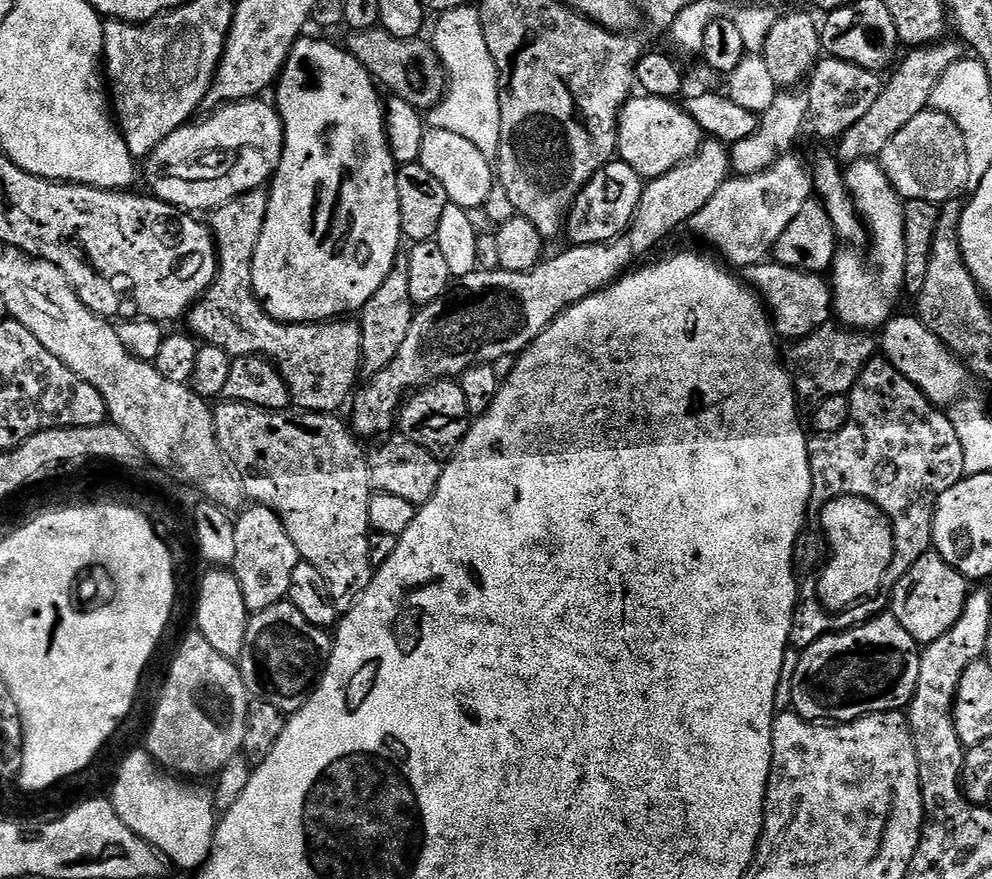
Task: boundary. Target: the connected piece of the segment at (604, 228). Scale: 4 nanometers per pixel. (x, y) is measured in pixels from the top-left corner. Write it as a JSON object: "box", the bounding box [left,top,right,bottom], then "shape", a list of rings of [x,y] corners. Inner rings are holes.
{"box":[566,162,645,244],"shape":[[[613,162],[607,164],[587,186],[580,191],[579,198],[572,203],[572,211],[566,221],[567,235],[586,238],[587,243],[598,244],[620,235],[626,228],[626,214],[636,211],[636,204],[644,189],[645,181],[629,164]],[[625,212],[625,216],[624,216]]]}

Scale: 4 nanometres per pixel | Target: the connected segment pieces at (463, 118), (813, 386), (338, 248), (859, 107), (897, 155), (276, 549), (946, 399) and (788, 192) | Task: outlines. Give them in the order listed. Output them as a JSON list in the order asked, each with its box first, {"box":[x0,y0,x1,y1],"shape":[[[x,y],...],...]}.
[{"box":[427,7,502,157],"shape":[[[479,7],[442,12],[437,20],[440,21],[430,35],[430,43],[448,72],[448,90],[443,100],[427,113],[427,123],[431,128],[451,130],[468,142],[473,142],[486,156],[497,157],[501,146],[502,122],[500,75],[490,54],[490,46],[486,46]]]},{"box":[782,322,878,402],"shape":[[[839,322],[823,324],[814,334],[787,345],[788,353],[782,356],[782,363],[788,369],[788,376],[796,388],[801,401],[819,402],[835,396],[848,396],[858,382],[865,366],[877,355],[878,340],[864,330],[849,330]]]},{"box":[254,38,402,324],"shape":[[[300,38],[292,48],[278,83],[275,85],[276,100],[274,107],[280,113],[284,127],[284,153],[276,175],[270,181],[268,209],[262,226],[262,238],[258,238],[258,250],[254,250],[254,290],[260,299],[260,305],[282,324],[319,324],[349,314],[359,313],[361,308],[378,294],[378,286],[386,282],[390,270],[396,265],[397,256],[401,255],[402,233],[400,231],[400,207],[398,206],[398,165],[388,145],[388,132],[384,129],[385,101],[380,101],[381,89],[373,76],[354,58],[347,47],[331,44],[328,40],[306,40]]]},{"box":[806,58,882,140],"shape":[[[833,58],[821,59],[806,86],[808,97],[808,118],[815,132],[826,140],[838,140],[878,102],[882,87],[881,77],[877,73],[855,65],[854,62]]]},{"box":[878,110,970,206],"shape":[[[929,110],[918,114],[899,132],[878,157],[892,182],[892,187],[905,201],[924,199],[937,206],[943,206],[949,200],[957,199],[967,184],[970,184],[970,154],[966,148],[966,138],[946,114]]]},{"box":[230,506,302,614],"shape":[[[248,506],[235,517],[235,522],[234,539],[238,554],[234,554],[230,568],[238,586],[242,586],[242,598],[246,598],[249,613],[255,614],[281,603],[287,597],[294,566],[302,561],[294,542],[290,542],[290,534],[286,534],[286,526],[280,521],[280,515],[274,510]]]},{"box":[882,315,970,406],"shape":[[[893,315],[892,319],[882,329],[883,355],[894,365],[897,370],[932,404],[937,406],[951,406],[965,395],[964,383],[970,380],[970,373],[949,348],[922,322],[919,315],[912,316]]]},{"box":[690,155,813,270],"shape":[[[796,155],[782,156],[771,168],[753,176],[733,175],[690,221],[693,234],[713,244],[733,269],[743,270],[767,261],[773,255],[778,238],[786,234],[786,226],[790,226],[790,222],[802,214],[802,206],[813,199],[813,169],[809,165],[807,168],[803,158]]]}]

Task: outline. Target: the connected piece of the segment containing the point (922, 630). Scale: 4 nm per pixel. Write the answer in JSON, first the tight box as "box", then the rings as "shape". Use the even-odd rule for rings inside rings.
{"box":[891,554,970,646],"shape":[[[929,554],[918,558],[914,566],[891,589],[891,615],[902,622],[902,630],[910,634],[921,646],[933,644],[946,630],[950,630],[962,618],[962,610],[970,595],[970,582],[958,569],[950,566],[940,556]]]}

